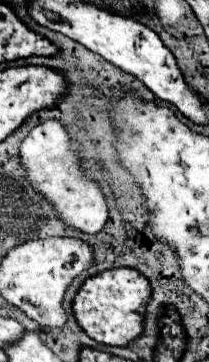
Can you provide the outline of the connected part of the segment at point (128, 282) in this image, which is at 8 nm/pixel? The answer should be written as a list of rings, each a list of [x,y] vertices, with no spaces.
[[[107,269],[85,279],[73,297],[73,315],[79,327],[97,343],[127,345],[143,333],[145,305],[151,297],[149,281],[135,269]]]

